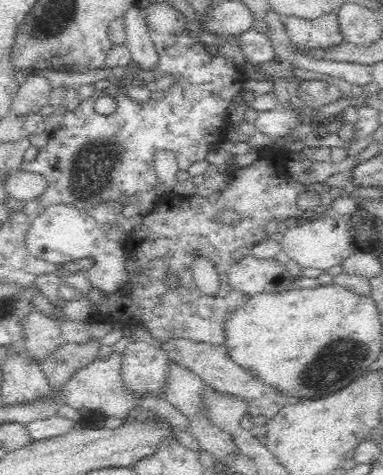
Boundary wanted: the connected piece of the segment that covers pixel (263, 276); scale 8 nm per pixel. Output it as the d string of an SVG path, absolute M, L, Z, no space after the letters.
M248 255L237 260L225 273L231 290L234 288L245 297L294 288L289 269L276 258L259 259Z

